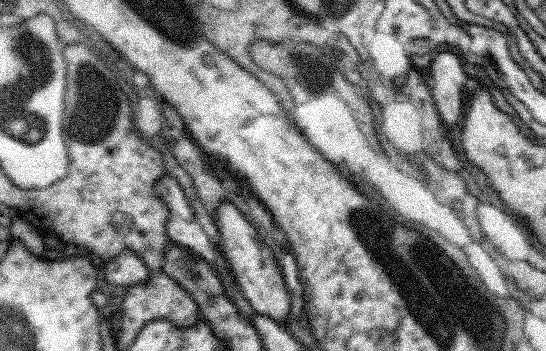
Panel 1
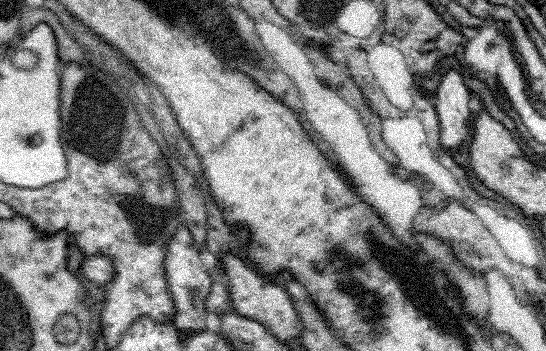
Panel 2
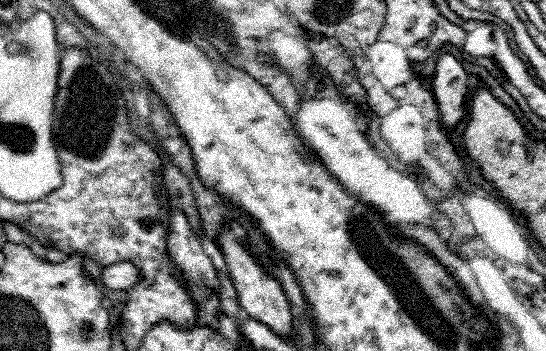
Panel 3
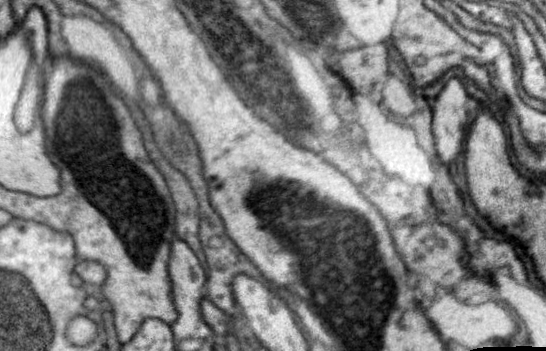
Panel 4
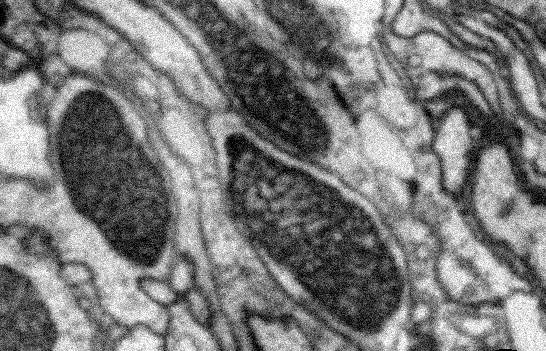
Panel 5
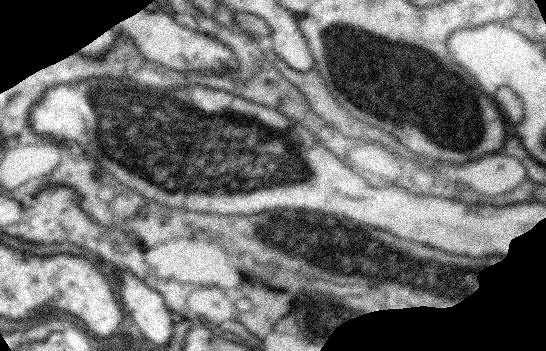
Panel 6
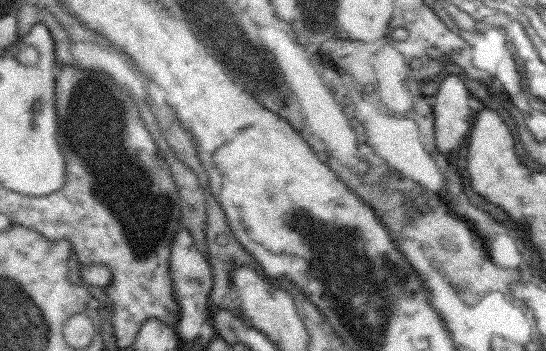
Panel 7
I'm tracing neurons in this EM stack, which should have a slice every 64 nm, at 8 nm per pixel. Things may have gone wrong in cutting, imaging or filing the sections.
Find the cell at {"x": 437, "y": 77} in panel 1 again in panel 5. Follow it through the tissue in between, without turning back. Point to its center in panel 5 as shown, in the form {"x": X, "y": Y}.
{"x": 454, "y": 144}

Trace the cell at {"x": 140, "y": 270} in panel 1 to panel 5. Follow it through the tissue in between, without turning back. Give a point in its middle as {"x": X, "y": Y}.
{"x": 74, "y": 274}

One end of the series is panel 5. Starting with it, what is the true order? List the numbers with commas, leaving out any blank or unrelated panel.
5, 6, 4, 7, 2, 3, 1

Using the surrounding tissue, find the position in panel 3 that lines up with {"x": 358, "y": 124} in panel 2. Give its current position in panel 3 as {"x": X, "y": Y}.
{"x": 351, "y": 125}

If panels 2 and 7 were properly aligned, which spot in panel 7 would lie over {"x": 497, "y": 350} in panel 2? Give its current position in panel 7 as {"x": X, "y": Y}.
{"x": 489, "y": 343}

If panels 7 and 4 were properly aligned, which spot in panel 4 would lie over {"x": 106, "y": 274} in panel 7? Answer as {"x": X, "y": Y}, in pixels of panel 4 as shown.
{"x": 108, "y": 272}

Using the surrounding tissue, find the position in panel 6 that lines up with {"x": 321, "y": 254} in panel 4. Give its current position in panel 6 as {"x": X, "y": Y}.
{"x": 187, "y": 136}

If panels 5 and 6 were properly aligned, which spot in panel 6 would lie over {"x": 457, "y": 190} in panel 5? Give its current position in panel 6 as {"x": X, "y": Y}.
{"x": 112, "y": 266}

